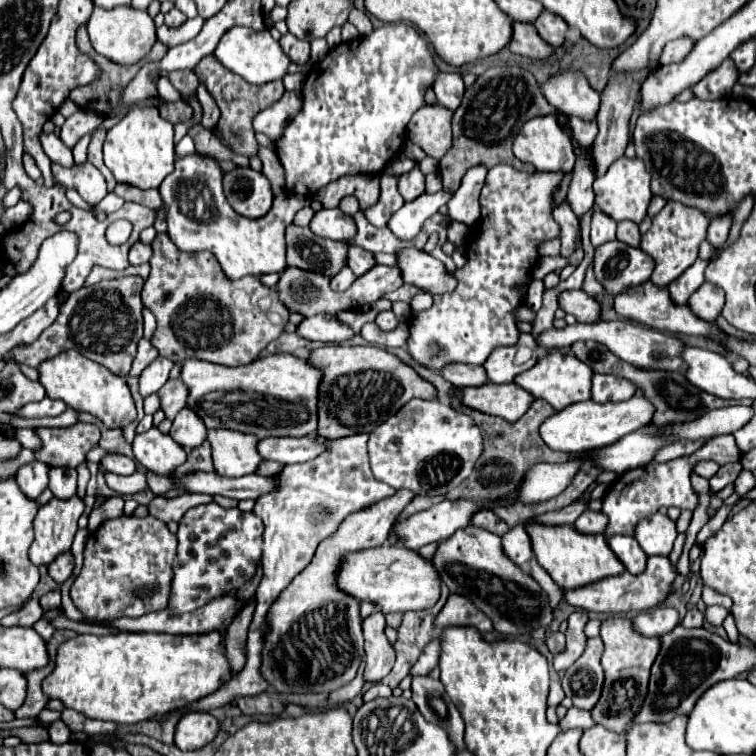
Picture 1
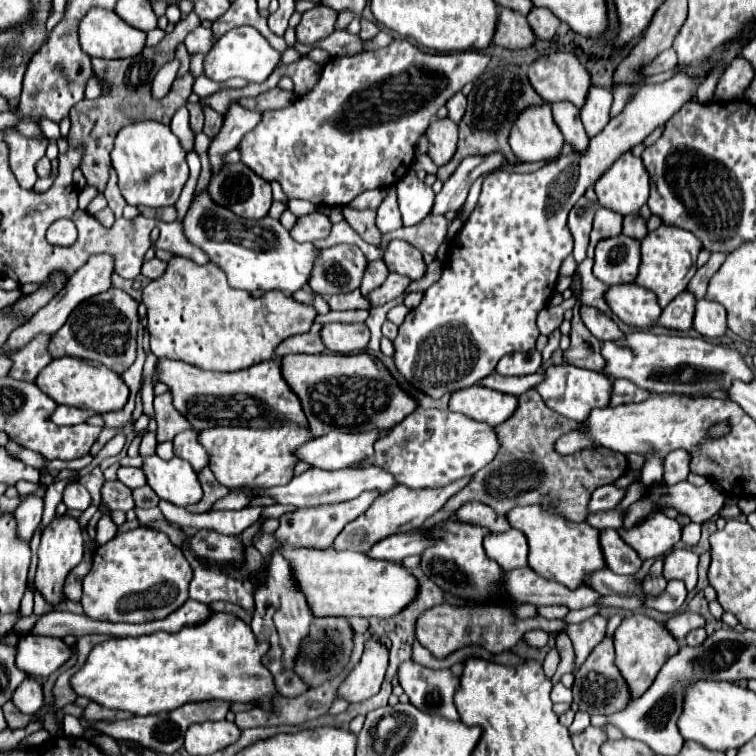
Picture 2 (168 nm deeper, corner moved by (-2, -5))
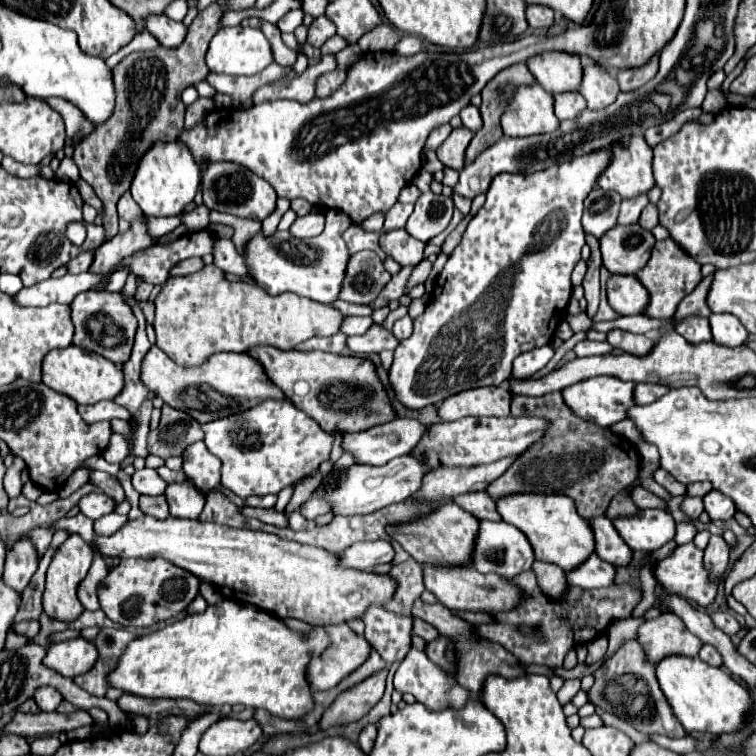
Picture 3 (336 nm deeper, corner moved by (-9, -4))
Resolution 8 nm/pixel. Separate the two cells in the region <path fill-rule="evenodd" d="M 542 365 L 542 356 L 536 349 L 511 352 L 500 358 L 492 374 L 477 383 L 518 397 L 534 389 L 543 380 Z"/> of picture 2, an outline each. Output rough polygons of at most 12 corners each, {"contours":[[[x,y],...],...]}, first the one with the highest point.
{"contours":[[[536,349],[502,356],[495,371],[520,377],[542,371]],[[494,371],[477,383],[518,397],[543,380],[542,371],[520,377]]]}

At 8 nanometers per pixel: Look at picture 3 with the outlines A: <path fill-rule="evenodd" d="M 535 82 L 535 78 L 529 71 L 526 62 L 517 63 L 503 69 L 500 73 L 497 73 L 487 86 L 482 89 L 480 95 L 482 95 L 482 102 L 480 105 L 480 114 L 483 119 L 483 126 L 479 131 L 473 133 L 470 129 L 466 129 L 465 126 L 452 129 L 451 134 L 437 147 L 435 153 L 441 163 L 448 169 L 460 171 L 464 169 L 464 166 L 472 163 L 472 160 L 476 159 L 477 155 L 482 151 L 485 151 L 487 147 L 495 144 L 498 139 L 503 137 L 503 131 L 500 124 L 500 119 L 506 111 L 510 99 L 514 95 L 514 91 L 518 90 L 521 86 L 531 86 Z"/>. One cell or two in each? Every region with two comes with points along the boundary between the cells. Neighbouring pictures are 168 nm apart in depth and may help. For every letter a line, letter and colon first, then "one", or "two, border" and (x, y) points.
A: two, border (475, 133), (465, 150), (464, 165)

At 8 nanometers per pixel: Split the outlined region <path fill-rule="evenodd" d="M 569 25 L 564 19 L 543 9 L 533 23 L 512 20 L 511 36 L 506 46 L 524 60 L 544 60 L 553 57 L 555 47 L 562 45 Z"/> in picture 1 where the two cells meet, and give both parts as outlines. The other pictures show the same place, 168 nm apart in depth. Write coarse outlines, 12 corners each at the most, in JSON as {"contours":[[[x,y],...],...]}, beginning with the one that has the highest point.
{"contours":[[[543,9],[533,22],[535,31],[552,48],[562,45],[569,25]],[[512,20],[506,51],[524,60],[553,57],[533,23]]]}

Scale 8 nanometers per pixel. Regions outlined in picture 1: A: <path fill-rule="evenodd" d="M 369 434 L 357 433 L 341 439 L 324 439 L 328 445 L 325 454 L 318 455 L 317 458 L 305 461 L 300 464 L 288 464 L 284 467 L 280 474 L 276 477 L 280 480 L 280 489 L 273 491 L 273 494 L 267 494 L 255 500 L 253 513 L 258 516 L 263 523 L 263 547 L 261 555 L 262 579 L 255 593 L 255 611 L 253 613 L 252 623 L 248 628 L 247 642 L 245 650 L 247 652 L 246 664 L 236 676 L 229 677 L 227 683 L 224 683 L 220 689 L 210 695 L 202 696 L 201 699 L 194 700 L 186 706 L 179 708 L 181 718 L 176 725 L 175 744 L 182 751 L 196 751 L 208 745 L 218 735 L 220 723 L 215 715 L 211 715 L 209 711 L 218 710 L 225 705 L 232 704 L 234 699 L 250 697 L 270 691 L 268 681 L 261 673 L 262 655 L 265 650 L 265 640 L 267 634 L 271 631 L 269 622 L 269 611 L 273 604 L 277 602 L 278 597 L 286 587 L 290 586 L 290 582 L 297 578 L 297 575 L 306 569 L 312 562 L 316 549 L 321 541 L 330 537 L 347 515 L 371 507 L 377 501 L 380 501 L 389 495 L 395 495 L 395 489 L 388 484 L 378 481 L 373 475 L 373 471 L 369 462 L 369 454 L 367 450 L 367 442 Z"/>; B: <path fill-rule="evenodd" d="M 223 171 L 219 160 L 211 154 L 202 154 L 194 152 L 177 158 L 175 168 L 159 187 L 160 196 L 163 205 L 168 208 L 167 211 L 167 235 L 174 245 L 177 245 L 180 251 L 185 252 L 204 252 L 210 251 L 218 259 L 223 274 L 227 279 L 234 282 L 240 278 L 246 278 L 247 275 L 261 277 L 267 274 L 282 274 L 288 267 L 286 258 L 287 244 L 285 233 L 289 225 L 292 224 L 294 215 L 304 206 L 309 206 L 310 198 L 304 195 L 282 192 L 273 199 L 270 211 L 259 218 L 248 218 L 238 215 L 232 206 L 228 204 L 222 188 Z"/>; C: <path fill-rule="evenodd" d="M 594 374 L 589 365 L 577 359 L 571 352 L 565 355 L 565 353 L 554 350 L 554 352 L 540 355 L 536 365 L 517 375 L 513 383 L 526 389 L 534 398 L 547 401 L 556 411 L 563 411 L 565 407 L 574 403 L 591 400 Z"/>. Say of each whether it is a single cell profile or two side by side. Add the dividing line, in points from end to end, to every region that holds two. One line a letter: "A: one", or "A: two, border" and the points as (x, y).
A: two, border (208, 712), (191, 711), (181, 715)
B: one
C: one

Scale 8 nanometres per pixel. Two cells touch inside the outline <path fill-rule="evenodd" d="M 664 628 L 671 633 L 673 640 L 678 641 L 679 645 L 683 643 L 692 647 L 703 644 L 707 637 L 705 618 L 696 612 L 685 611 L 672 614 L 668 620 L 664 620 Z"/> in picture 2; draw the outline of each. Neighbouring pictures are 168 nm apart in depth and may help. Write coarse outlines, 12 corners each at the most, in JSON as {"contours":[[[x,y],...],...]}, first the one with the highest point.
{"contours":[[[696,612],[672,614],[663,625],[683,645],[690,631],[705,626]],[[704,627],[695,628],[686,636],[685,644],[703,644],[707,633]]]}

